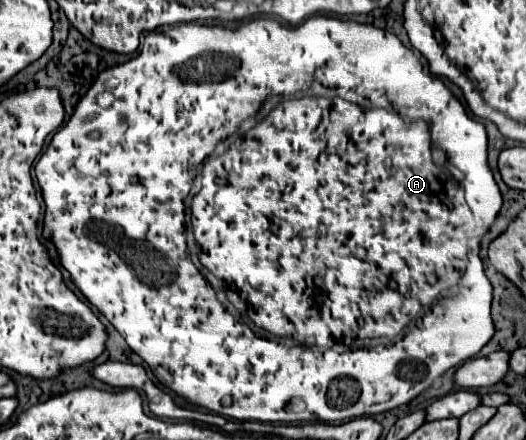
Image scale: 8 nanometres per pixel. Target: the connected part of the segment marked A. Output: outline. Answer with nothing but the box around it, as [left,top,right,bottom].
[34,16,502,424]

